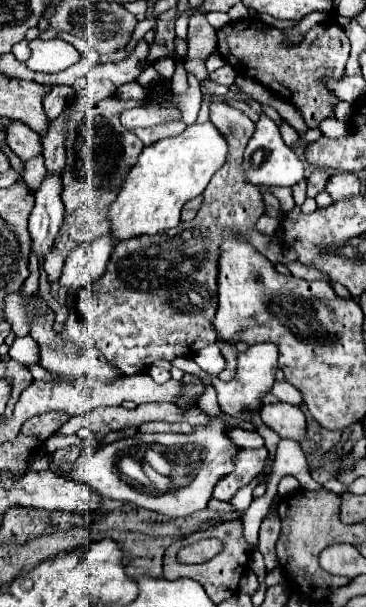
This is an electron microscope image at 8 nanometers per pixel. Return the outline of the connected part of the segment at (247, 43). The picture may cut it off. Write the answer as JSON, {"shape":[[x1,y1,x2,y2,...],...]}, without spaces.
{"shape":[[242,18,242,20,230,22,228,26,218,30,218,52,240,76,250,76,252,80,260,82,262,86,266,86,268,90,272,90,276,94,288,94,286,100,292,102,300,110,308,128,318,128,322,120,336,118,334,116,334,106,340,100,326,88,324,78,328,78,328,76,344,78,344,66,346,66,346,60,348,60,348,54,350,54,350,40,340,26,324,26,324,24,310,28,298,44,288,46,286,40,288,40,286,30,272,28,258,18]]}

